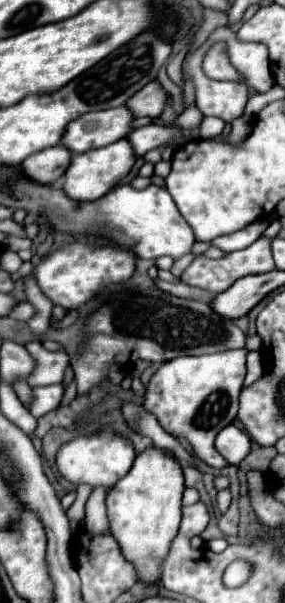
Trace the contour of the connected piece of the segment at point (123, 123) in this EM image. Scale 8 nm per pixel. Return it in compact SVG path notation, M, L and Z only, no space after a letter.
M115 107L81 115L79 119L67 125L61 145L73 155L111 145L131 131L131 121L133 115L127 107Z

